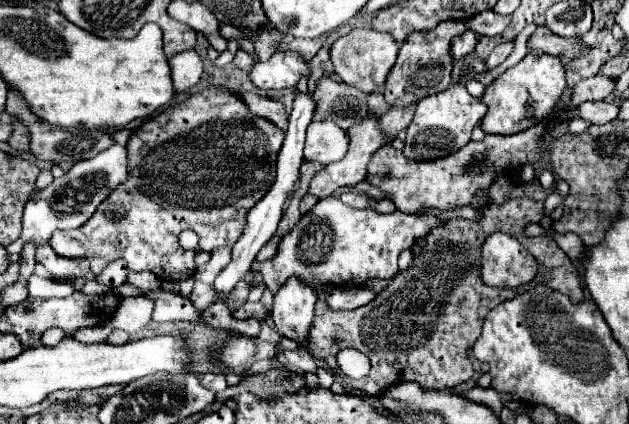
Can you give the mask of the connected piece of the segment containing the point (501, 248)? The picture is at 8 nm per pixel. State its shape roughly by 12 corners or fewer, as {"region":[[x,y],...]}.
{"region":[[508,233],[482,247],[480,279],[490,287],[530,283],[538,263]]}

